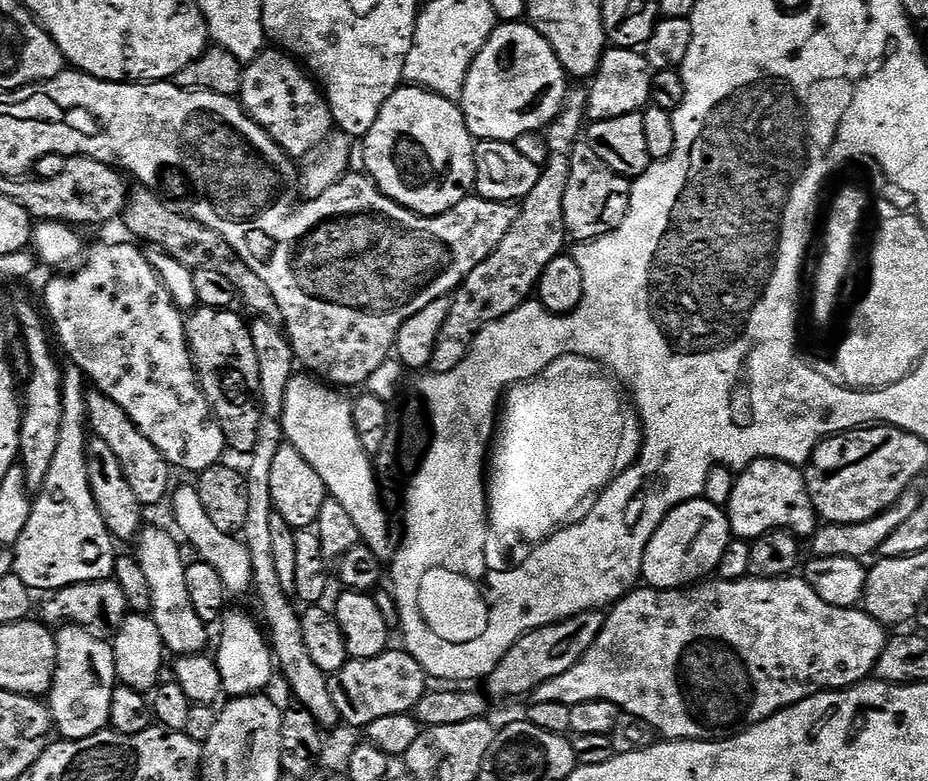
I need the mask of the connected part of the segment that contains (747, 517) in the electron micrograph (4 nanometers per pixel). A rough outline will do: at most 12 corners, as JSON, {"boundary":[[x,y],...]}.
{"boundary":[[755,460],[726,511],[733,537],[808,538],[818,517],[803,471]]}

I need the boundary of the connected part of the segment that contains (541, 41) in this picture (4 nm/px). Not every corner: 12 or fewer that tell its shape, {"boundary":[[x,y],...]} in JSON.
{"boundary":[[504,22],[458,103],[477,141],[547,129],[569,77],[542,33]]}

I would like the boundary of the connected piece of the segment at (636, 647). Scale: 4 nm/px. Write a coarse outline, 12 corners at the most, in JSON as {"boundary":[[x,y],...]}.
{"boundary":[[796,574],[640,586],[535,702],[723,740],[875,673]]}

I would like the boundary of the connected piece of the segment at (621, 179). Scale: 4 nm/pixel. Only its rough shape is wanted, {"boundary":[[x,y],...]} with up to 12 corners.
{"boundary":[[586,142],[574,146],[562,198],[565,233],[618,230],[632,180]]}

